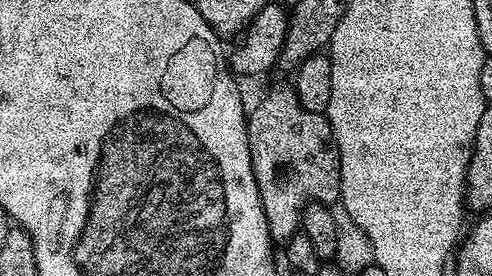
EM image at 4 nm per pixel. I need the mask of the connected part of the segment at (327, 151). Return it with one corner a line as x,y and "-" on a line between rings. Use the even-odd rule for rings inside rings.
285,86
271,91
254,110
252,107
248,111
247,125
251,168
255,172
255,184
259,188
263,212
267,216
269,237
274,243
284,244
301,230
301,215
310,204
333,204
340,199
341,165
337,141
328,117
307,112
307,108
299,104
296,89
289,87
288,90

